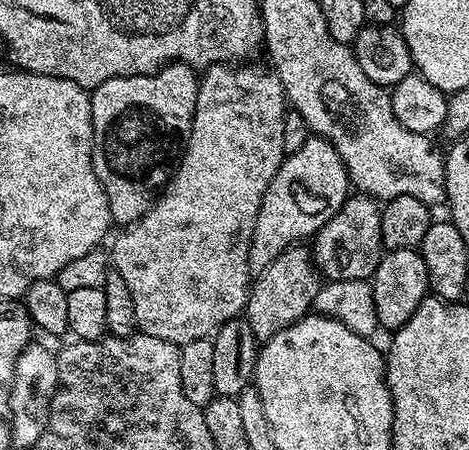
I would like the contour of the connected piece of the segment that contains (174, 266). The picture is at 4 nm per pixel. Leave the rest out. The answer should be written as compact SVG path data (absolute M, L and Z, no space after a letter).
M225 63L223 65L209 65L203 70L199 78L200 90L196 100L194 119L190 127L188 142L184 145L184 151L176 166L176 172L172 174L171 181L152 203L152 208L144 212L143 217L135 225L129 225L119 230L116 242L110 248L110 265L115 273L126 279L126 287L130 287L130 299L134 299L134 315L136 316L136 328L146 335L154 335L154 339L166 339L177 347L190 343L194 339L212 337L228 321L241 316L248 304L248 291L250 288L250 270L248 267L248 248L254 235L254 223L258 219L260 204L264 198L266 187L270 187L270 179L278 171L278 167L285 159L285 151L282 147L282 123L286 112L286 98L284 85L277 79L271 68L259 69L256 63Z

